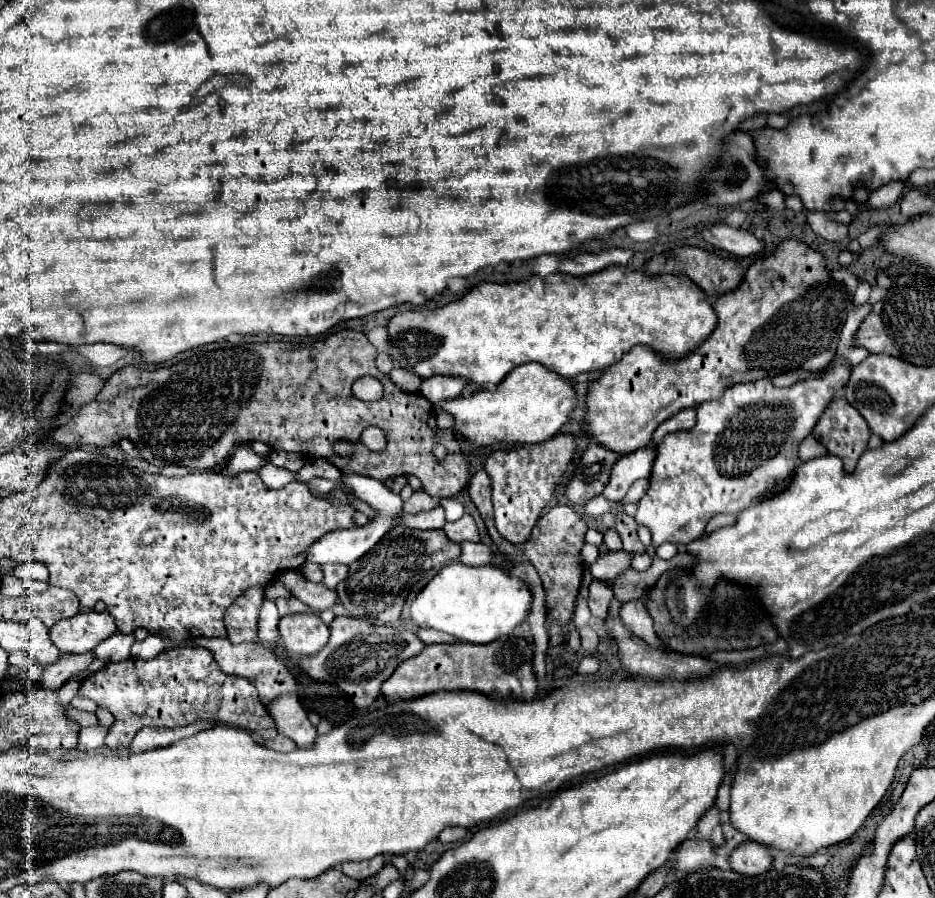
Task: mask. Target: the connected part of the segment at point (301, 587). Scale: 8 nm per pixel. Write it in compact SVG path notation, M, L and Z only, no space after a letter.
M287 570L285 574L279 576L279 582L285 588L289 588L295 598L299 598L303 604L311 606L317 612L331 608L337 600L337 594L333 590L329 590L325 584L307 582L305 578L301 578L301 574L297 570Z

